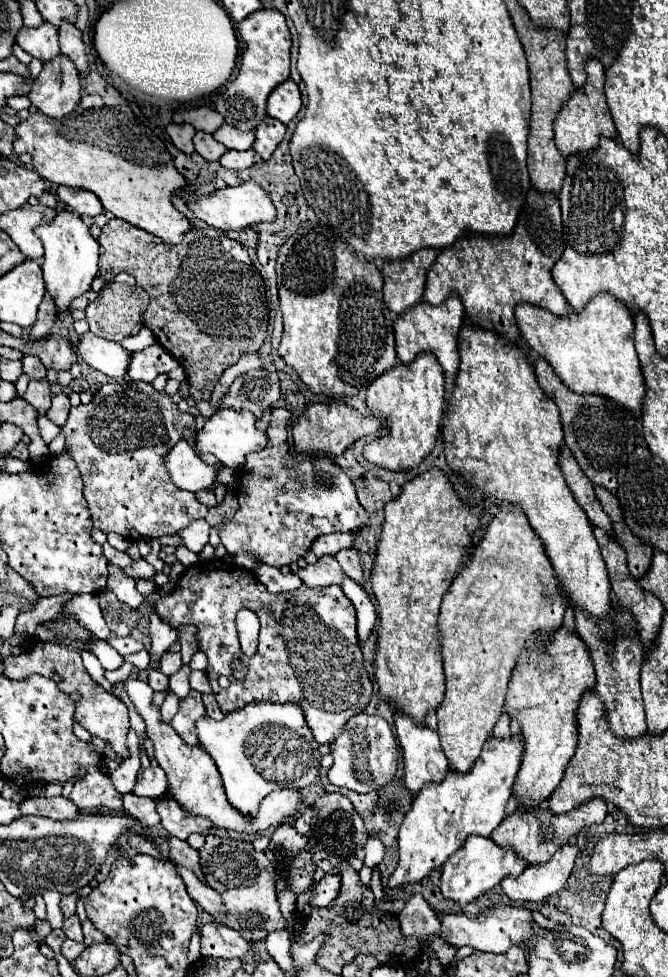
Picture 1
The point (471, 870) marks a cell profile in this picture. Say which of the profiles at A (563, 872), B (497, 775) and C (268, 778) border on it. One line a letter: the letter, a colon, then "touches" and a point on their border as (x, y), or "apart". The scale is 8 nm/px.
A: touches (513, 877)
B: touches (462, 846)
C: apart

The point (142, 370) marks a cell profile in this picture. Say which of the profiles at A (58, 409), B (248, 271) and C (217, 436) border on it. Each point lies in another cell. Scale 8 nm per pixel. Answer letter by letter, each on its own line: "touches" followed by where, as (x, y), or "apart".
A: apart
B: touches (168, 352)
C: apart

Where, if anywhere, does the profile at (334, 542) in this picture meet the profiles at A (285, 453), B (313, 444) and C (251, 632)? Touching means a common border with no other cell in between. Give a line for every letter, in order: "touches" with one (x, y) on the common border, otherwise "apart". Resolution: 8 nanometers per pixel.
A: touches (330, 533)
B: apart
C: apart

